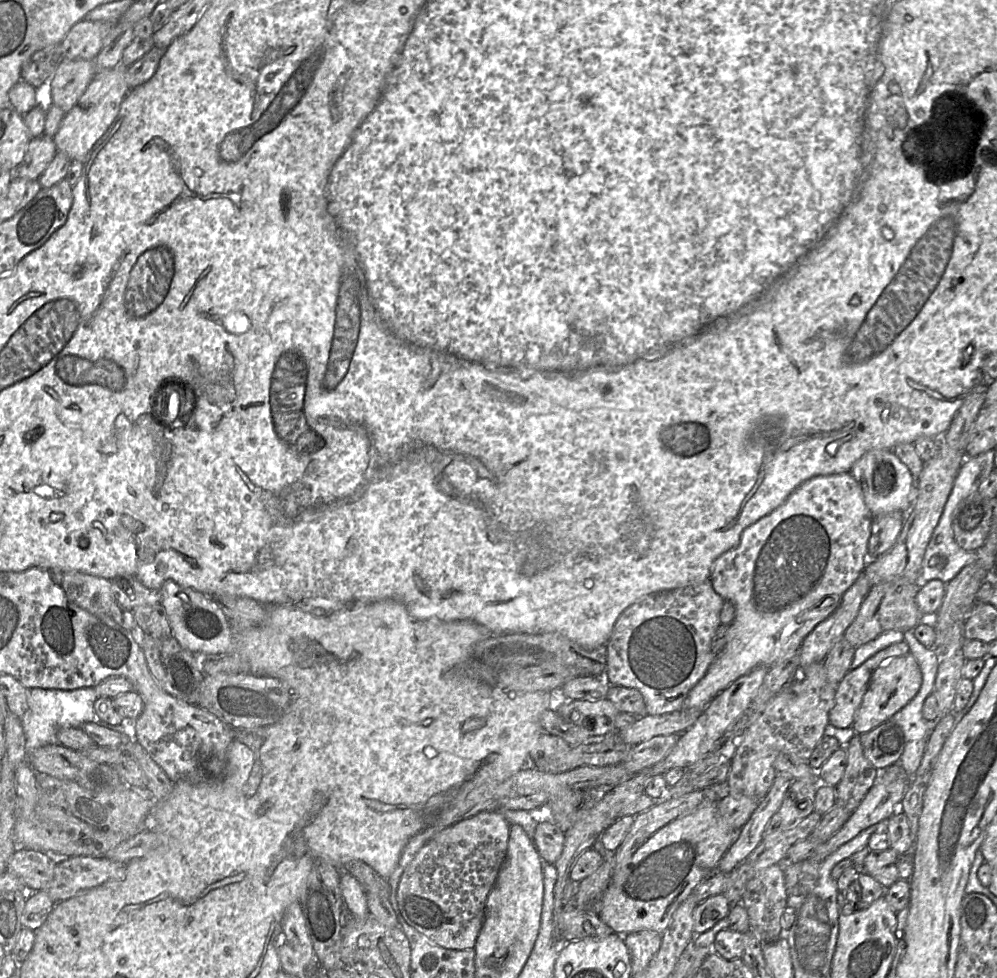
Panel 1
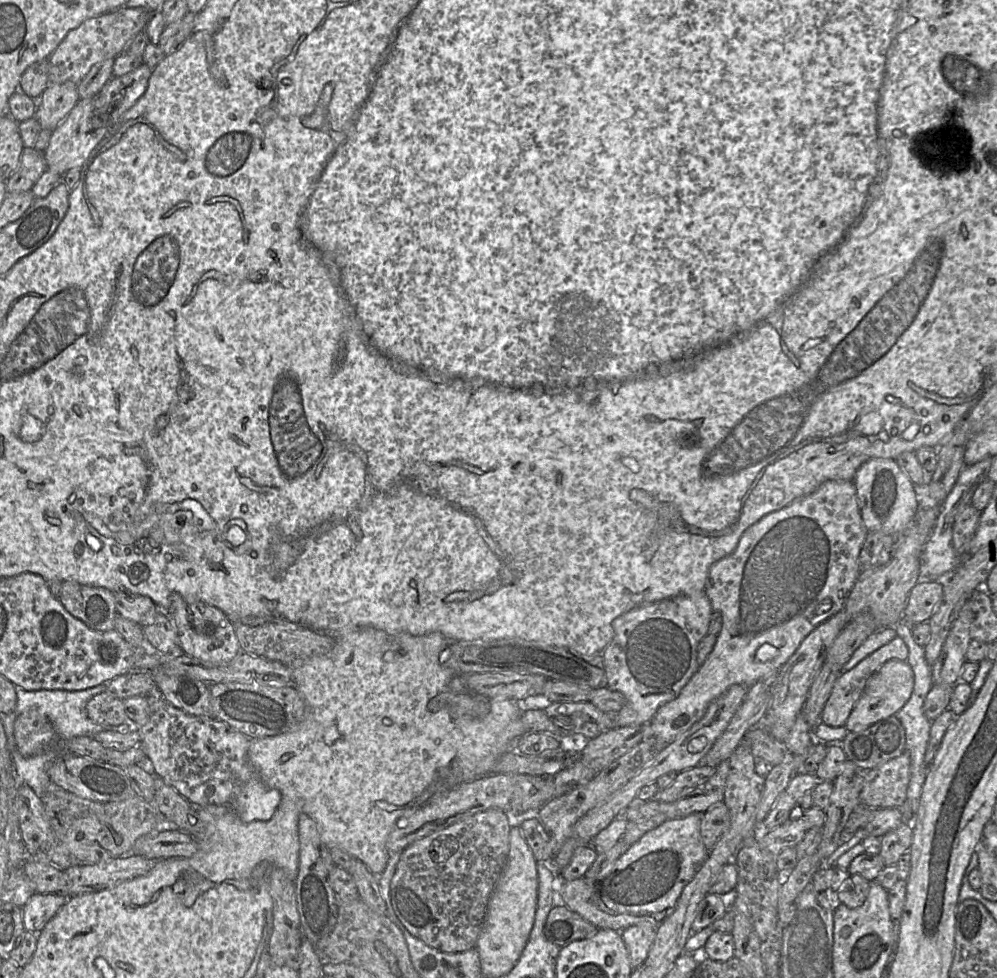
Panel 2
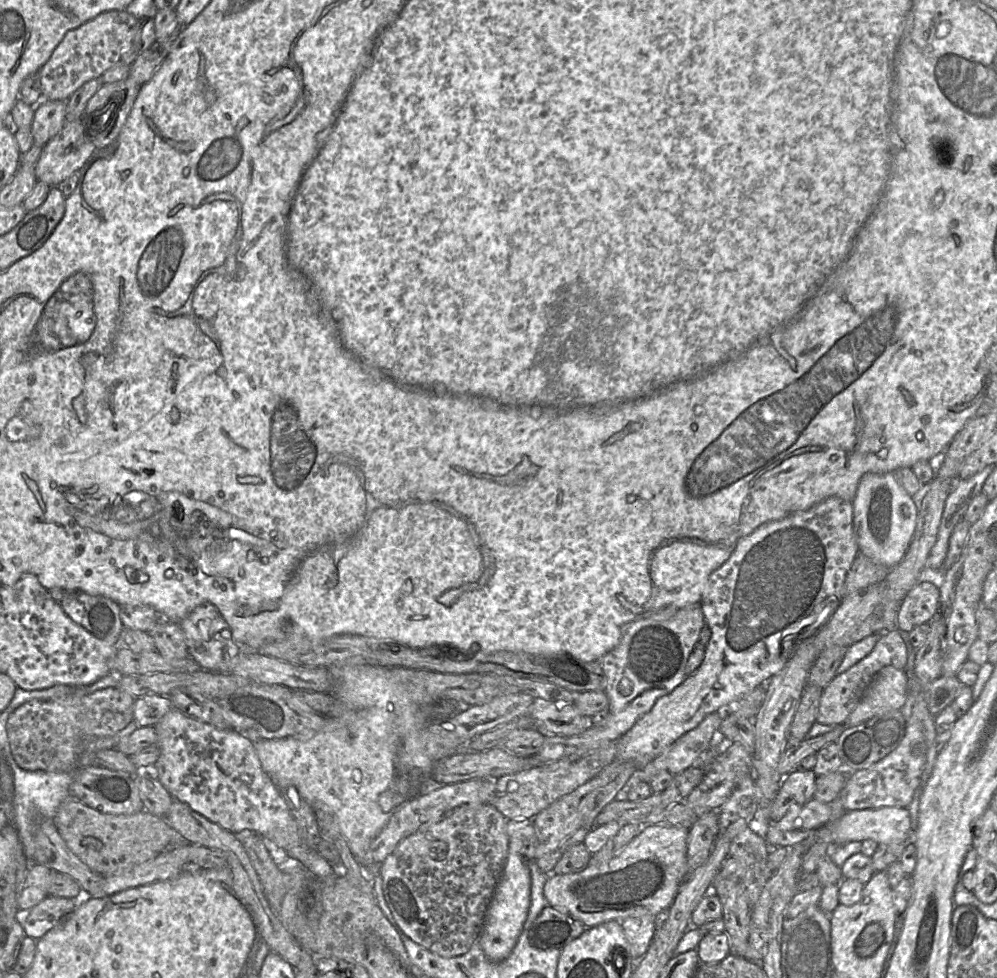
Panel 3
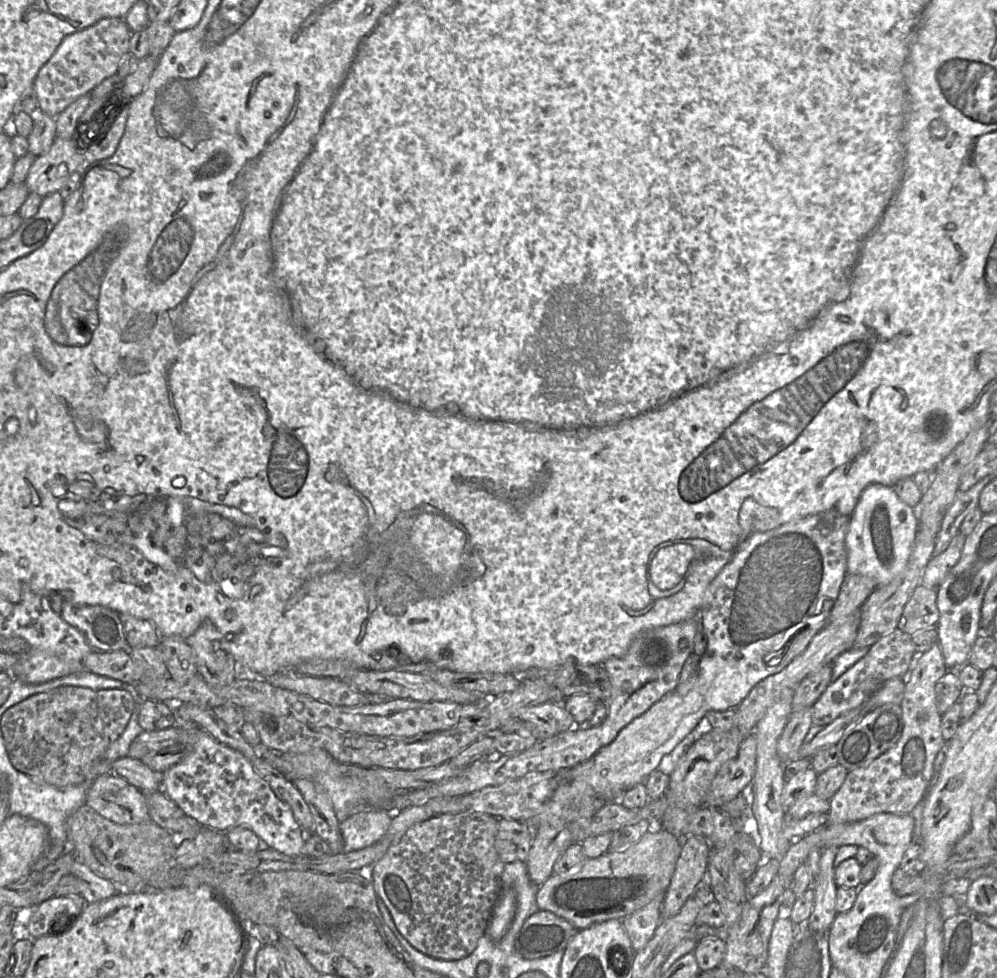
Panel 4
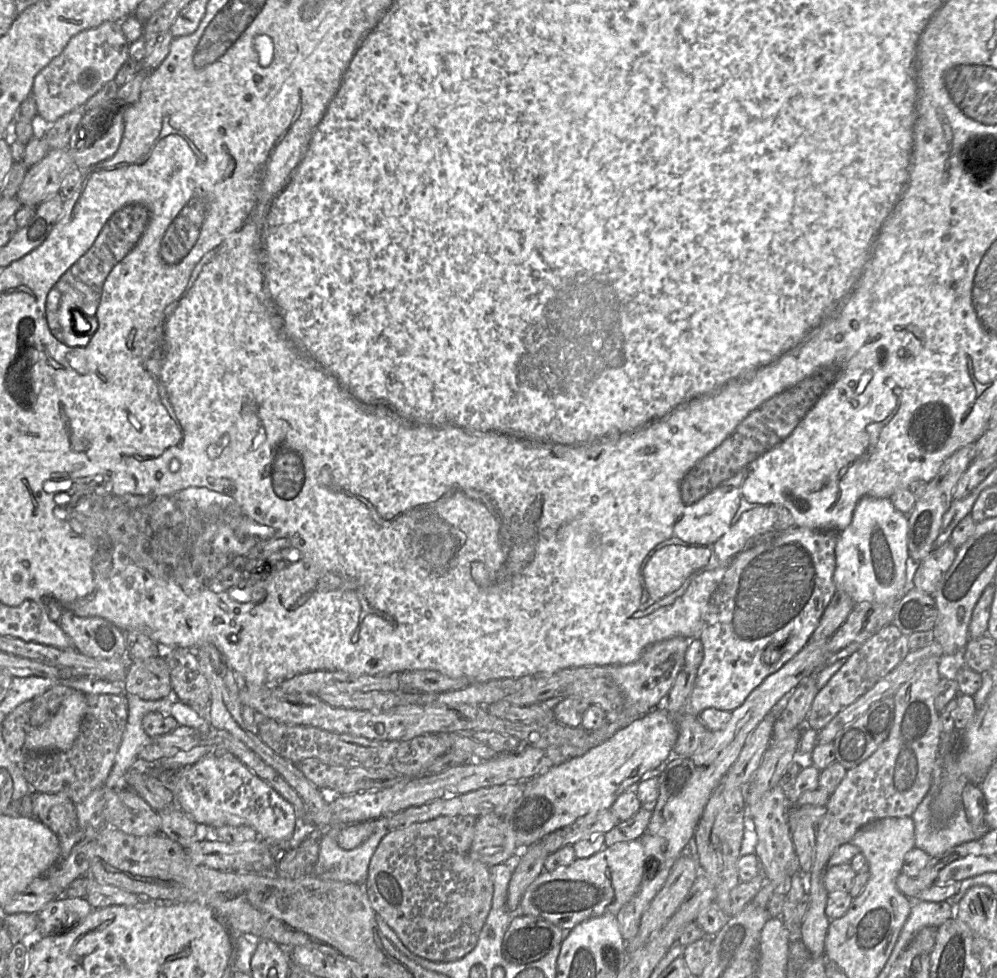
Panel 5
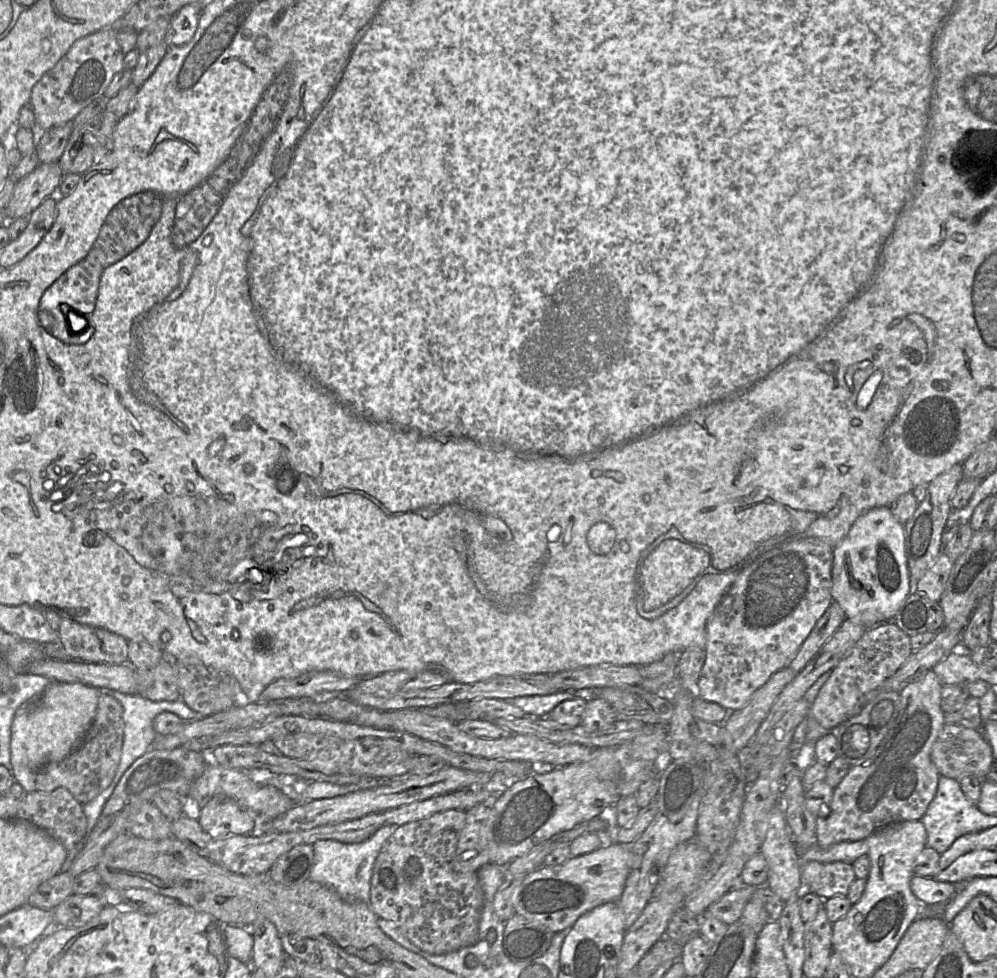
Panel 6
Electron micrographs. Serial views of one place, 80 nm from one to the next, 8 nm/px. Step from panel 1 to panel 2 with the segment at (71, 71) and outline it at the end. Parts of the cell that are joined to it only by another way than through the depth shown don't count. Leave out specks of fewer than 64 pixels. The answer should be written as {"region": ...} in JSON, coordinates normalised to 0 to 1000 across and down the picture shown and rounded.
{"region":[[[48,86],[37,104],[35,121],[42,132],[54,134],[79,103],[77,86]]]}

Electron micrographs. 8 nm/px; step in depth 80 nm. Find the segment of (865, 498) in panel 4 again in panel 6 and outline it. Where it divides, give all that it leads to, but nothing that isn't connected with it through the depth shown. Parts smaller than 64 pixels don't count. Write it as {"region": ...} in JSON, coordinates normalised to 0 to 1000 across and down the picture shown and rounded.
{"region":[[[880,518],[862,528],[849,548],[837,558],[834,608],[846,623],[849,632],[878,624],[883,627],[883,637],[896,636],[904,618],[914,606],[914,593],[907,560],[907,537],[895,527],[892,518]]]}

